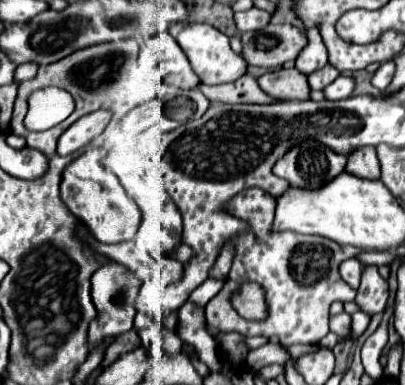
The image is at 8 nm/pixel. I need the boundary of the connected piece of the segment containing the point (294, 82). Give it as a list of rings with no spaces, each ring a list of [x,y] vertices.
[[[298,69],[268,71],[258,77],[258,85],[264,93],[274,97],[276,101],[310,99],[308,77],[304,73],[300,73]]]

